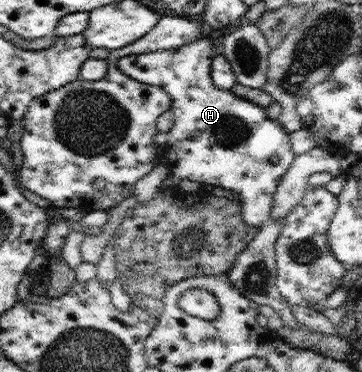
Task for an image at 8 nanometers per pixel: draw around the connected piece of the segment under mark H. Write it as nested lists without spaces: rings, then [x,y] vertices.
[[[210,34],[177,49],[123,56],[118,65],[125,75],[163,89],[171,96],[174,124],[162,148],[170,173],[182,180],[220,186],[238,193],[243,197],[240,202],[243,220],[261,227],[271,217],[273,194],[296,155],[291,149],[291,137],[279,119],[269,118],[265,108],[237,98],[231,89],[215,87],[210,71],[213,58],[219,52],[220,47]]]

